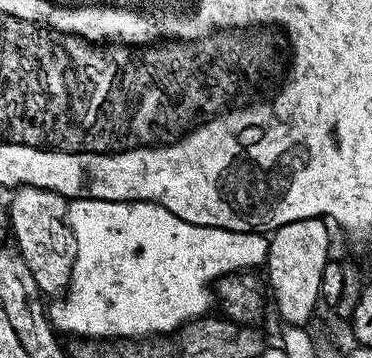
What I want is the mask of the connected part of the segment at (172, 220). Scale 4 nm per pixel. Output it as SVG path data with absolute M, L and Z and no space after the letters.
M76 198L69 206L69 221L77 244L77 256L71 273L71 284L62 297L56 301L60 302L55 307L53 305L50 307L49 317L56 331L64 335L65 333L75 334L71 336L78 336L83 340L142 340L161 334L170 334L178 330L180 326L184 326L186 322L204 317L210 311L207 309L210 308L211 302L213 306L213 283L216 280L225 277L226 274L254 271L267 261L268 239L264 235L189 224L173 216L173 212L169 212L163 206L158 206L156 202L97 202L93 198Z

